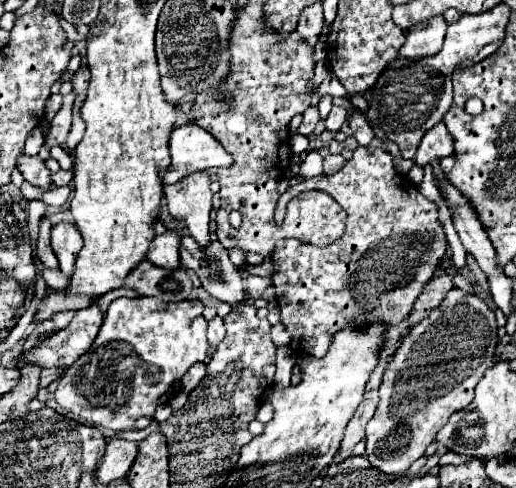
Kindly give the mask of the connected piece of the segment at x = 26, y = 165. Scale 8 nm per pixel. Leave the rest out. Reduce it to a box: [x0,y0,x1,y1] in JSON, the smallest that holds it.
[17,153,51,189]

